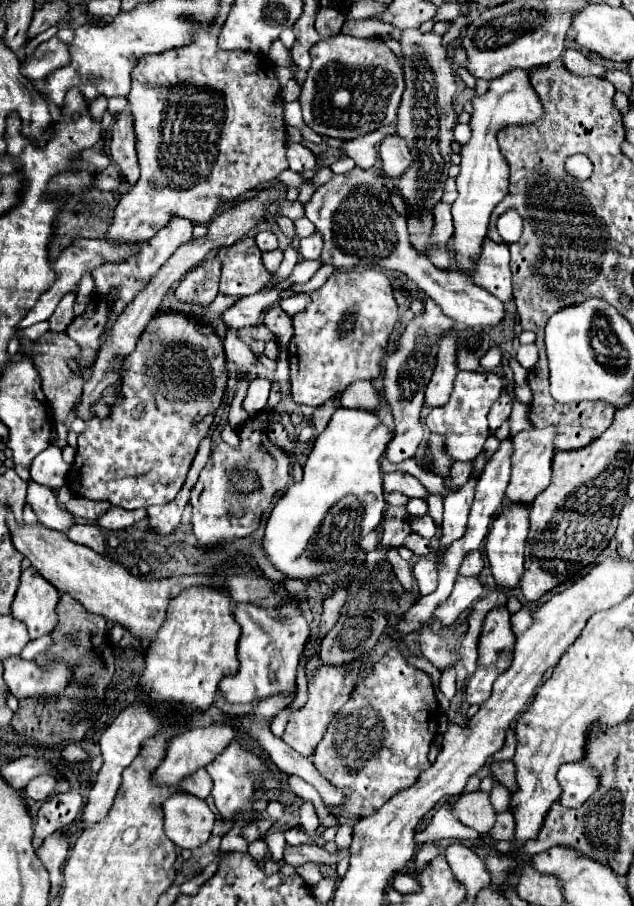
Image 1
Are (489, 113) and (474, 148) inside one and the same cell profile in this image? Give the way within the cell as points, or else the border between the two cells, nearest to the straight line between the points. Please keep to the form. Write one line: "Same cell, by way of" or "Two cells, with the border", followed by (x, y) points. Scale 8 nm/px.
Same cell, by way of (479, 130)

